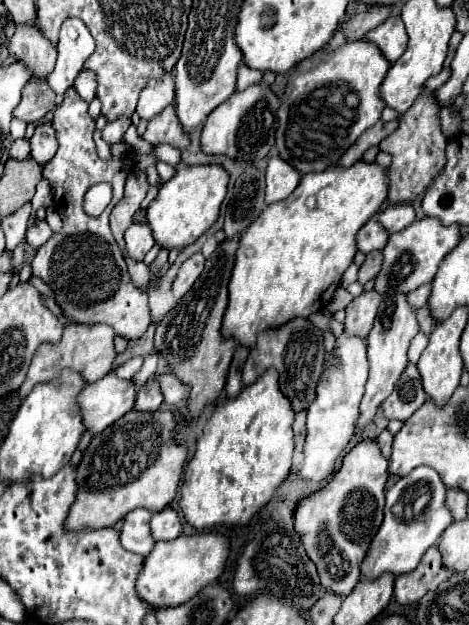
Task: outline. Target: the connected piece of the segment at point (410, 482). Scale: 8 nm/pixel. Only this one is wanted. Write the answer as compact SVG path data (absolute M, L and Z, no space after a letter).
M416 467L386 491L384 521L362 561L362 577L376 579L382 573L400 575L412 571L426 549L438 543L440 535L452 521L452 511L446 507L446 485L440 475L430 467Z

